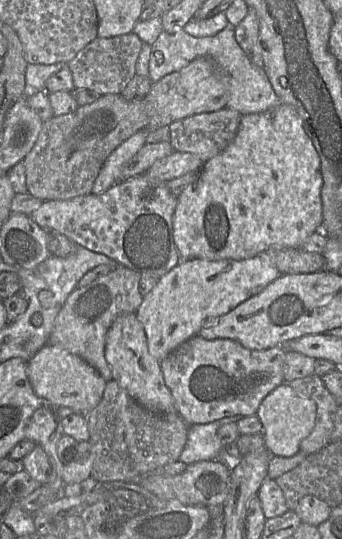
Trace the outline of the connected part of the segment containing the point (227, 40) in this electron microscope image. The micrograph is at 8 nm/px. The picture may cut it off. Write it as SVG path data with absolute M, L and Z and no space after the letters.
M231 24L215 35L205 37L192 36L183 28L174 32L163 30L151 45L148 76L155 83L165 75L179 71L198 57L210 58L227 80L228 108L245 115L263 112L283 103L277 96L264 68L255 65L237 42L234 27Z

